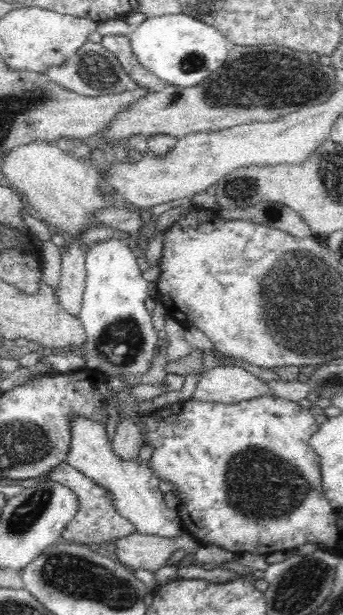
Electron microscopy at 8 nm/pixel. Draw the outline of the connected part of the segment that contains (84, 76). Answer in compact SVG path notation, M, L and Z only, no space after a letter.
M89 41L84 44L73 56L70 56L64 64L52 66L48 70L49 79L61 84L73 93L84 96L99 97L100 95L120 94L121 92L136 88L137 84L124 70L120 61L108 52L102 44L94 44Z

